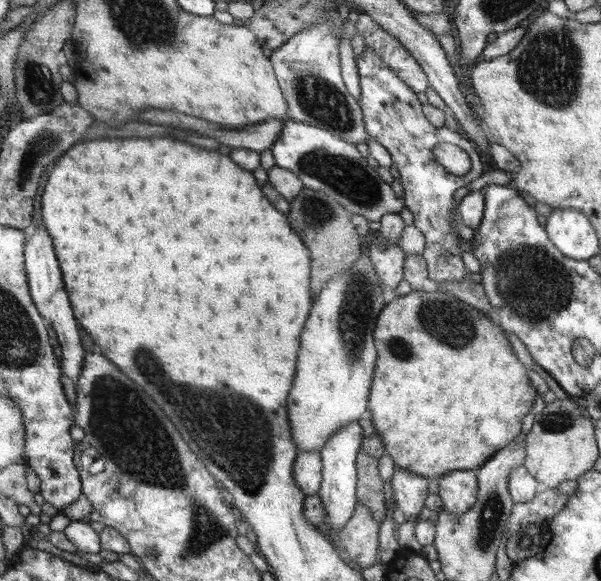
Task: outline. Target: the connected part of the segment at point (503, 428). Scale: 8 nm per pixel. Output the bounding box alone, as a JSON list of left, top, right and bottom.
[369,291,538,479]

